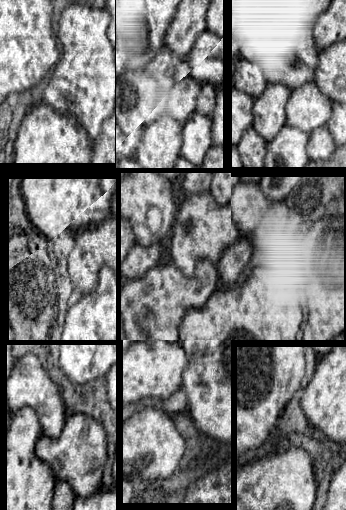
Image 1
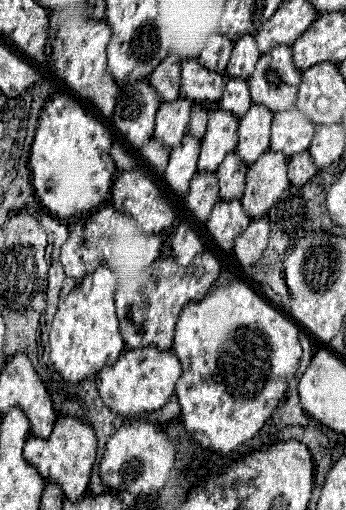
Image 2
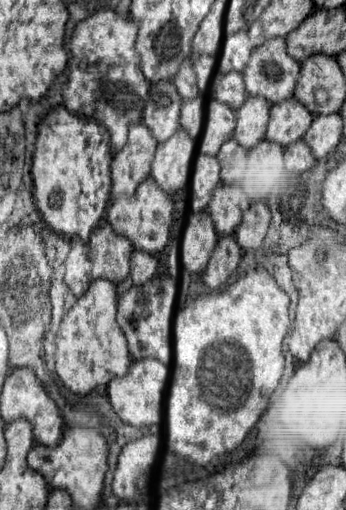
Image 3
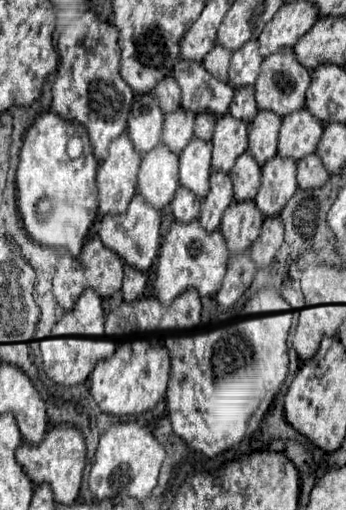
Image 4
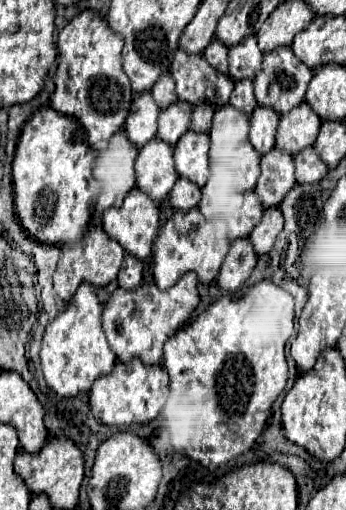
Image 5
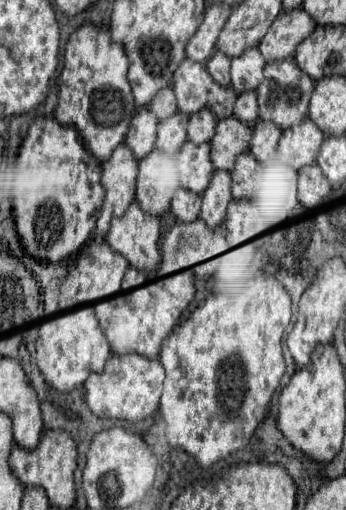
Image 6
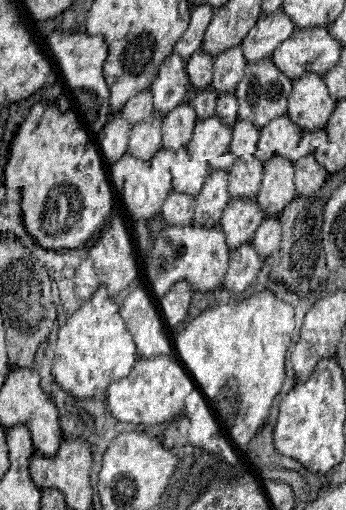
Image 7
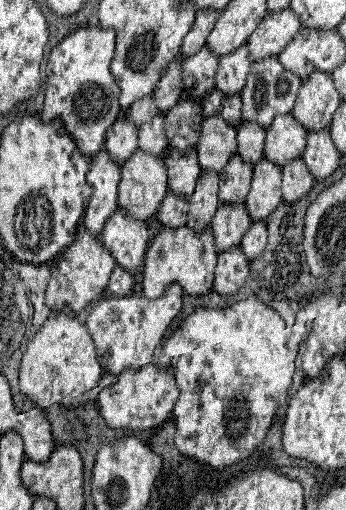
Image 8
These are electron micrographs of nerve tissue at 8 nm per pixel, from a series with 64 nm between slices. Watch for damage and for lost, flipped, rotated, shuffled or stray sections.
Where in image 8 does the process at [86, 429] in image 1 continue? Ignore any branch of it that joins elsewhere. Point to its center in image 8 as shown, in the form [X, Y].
[61, 478]

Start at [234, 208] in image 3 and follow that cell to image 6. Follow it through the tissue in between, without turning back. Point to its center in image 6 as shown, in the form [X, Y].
[245, 223]

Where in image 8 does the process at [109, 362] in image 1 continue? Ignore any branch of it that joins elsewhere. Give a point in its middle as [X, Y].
[61, 365]

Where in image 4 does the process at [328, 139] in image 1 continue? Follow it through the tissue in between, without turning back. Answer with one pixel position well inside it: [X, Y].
[312, 174]

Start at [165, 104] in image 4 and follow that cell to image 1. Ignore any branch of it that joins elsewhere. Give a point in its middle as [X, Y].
[164, 67]

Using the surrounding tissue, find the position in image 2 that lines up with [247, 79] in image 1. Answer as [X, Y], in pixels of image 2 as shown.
[232, 96]

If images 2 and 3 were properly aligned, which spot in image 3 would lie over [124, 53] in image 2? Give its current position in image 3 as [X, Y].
[151, 47]

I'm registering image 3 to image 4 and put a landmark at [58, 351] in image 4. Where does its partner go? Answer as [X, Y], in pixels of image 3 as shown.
[71, 362]

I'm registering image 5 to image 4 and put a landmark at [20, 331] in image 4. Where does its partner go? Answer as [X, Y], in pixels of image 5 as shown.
[20, 324]

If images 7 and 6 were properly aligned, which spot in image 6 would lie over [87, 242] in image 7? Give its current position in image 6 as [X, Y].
[70, 262]

